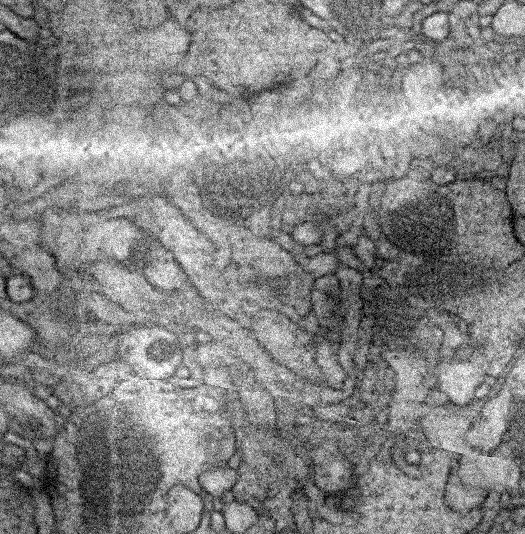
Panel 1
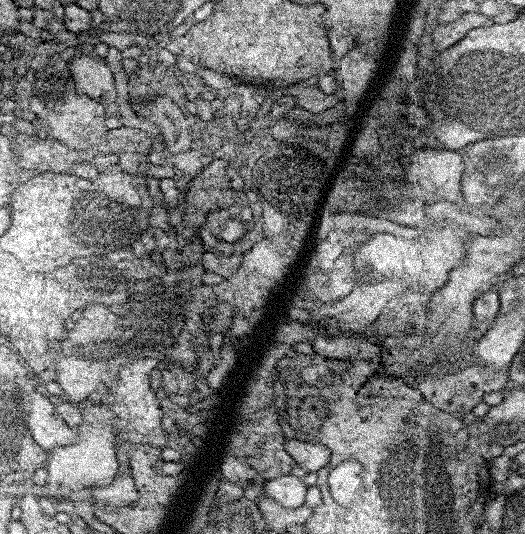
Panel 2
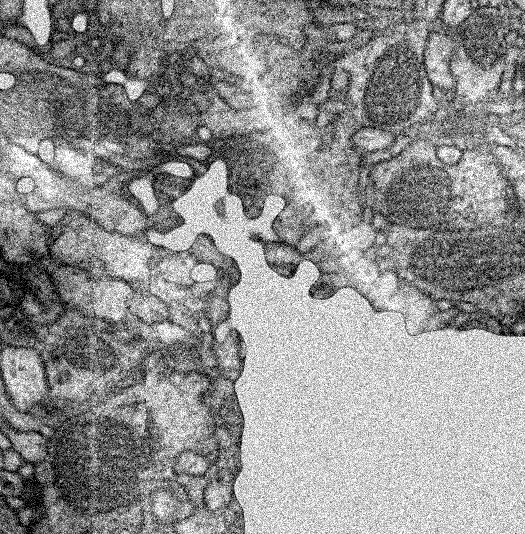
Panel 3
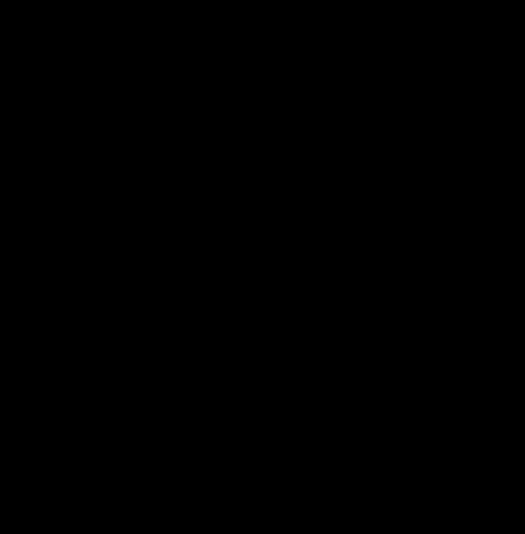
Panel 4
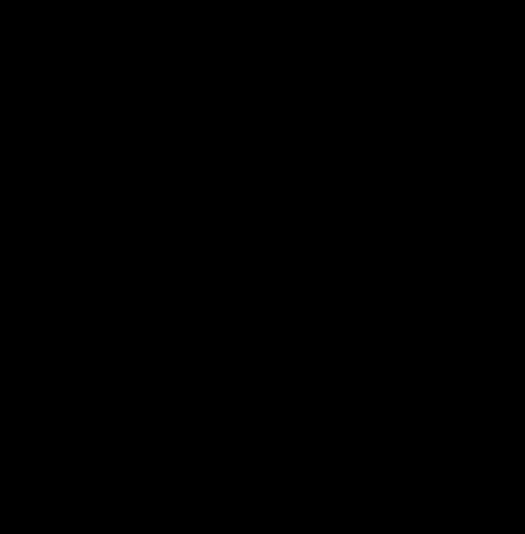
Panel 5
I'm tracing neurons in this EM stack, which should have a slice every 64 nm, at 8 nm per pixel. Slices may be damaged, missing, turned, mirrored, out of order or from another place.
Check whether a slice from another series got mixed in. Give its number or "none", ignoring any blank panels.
none

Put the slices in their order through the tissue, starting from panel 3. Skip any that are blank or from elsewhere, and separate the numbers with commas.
3, 1, 2

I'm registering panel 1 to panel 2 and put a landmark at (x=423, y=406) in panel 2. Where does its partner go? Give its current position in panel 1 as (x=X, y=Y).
(x=110, y=400)

